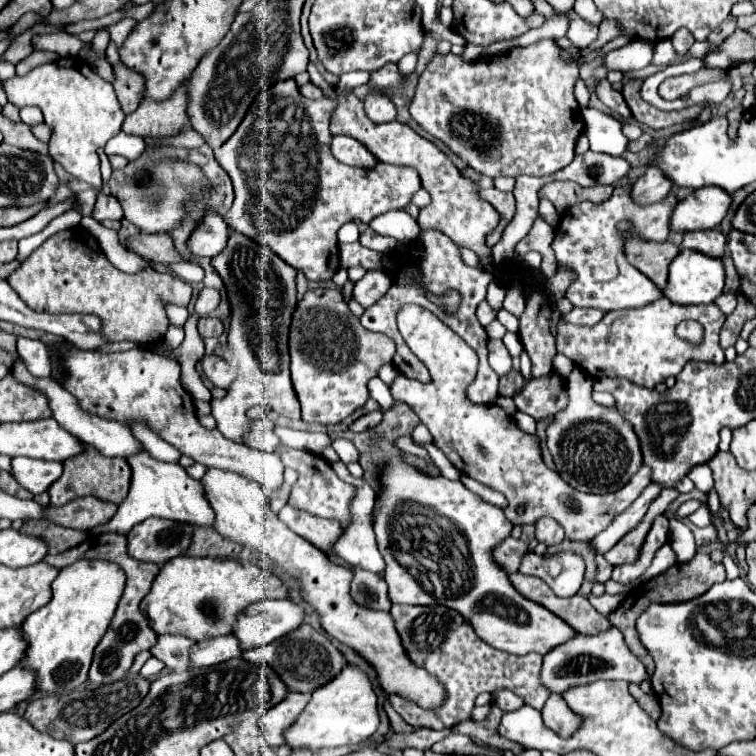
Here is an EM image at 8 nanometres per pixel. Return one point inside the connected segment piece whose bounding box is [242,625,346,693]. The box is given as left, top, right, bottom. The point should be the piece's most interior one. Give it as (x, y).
(305, 660)

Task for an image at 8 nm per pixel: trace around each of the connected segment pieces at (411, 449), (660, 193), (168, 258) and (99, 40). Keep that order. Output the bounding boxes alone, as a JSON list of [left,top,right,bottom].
[[396,437,430,461],[632,167,672,205],[122,233,182,263],[92,30,110,56]]

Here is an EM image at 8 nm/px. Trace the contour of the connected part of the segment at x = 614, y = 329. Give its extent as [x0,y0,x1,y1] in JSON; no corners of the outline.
[558,297,726,389]

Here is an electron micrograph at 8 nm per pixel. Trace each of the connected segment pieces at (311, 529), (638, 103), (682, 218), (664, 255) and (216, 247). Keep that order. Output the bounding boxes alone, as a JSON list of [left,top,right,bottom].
[[278,503,348,565],[622,81,702,129],[670,187,730,233],[624,239,680,291],[186,211,226,257]]

